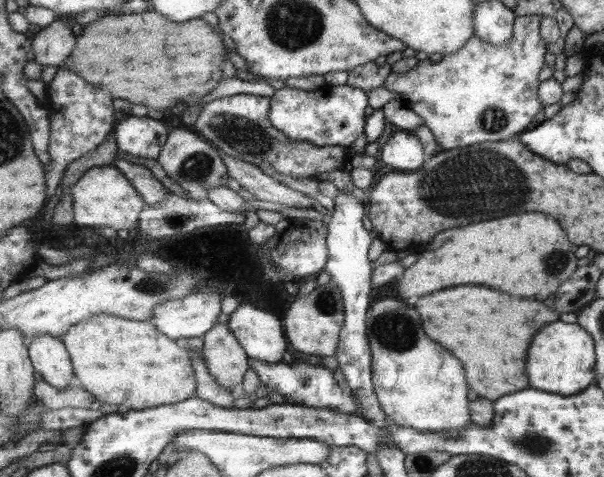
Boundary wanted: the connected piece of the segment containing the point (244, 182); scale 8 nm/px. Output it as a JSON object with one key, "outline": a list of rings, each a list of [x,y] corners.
{"outline":[[[218,149],[226,162],[228,173],[236,179],[242,188],[255,195],[255,199],[282,203],[296,208],[313,208],[310,199],[304,193],[292,190],[290,187],[274,180],[264,173],[256,164],[242,158],[235,158]]]}

